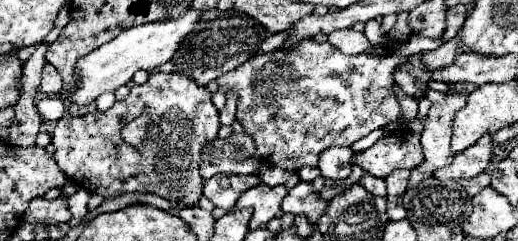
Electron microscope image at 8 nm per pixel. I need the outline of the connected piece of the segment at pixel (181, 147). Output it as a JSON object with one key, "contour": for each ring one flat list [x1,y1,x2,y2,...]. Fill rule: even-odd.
{"contour":[[155,71,147,83,135,85,127,99,115,101,109,111,93,111,83,117,63,117,57,121,53,129,53,147,55,147,55,161,59,169,79,187,83,187,89,193,97,193,103,197,121,195,127,191,139,191,139,193,155,193,159,197,165,197,169,201,181,201,197,205,201,197,201,175,197,173,199,151,205,143,213,141,217,137,221,123,219,123,219,111,211,103,211,93,207,87,201,87,191,79,189,75,181,73,161,73],[149,113,151,127,147,135,147,143,143,151,135,151,133,147,125,145,121,139,121,129,125,123,133,121,137,115]]}

